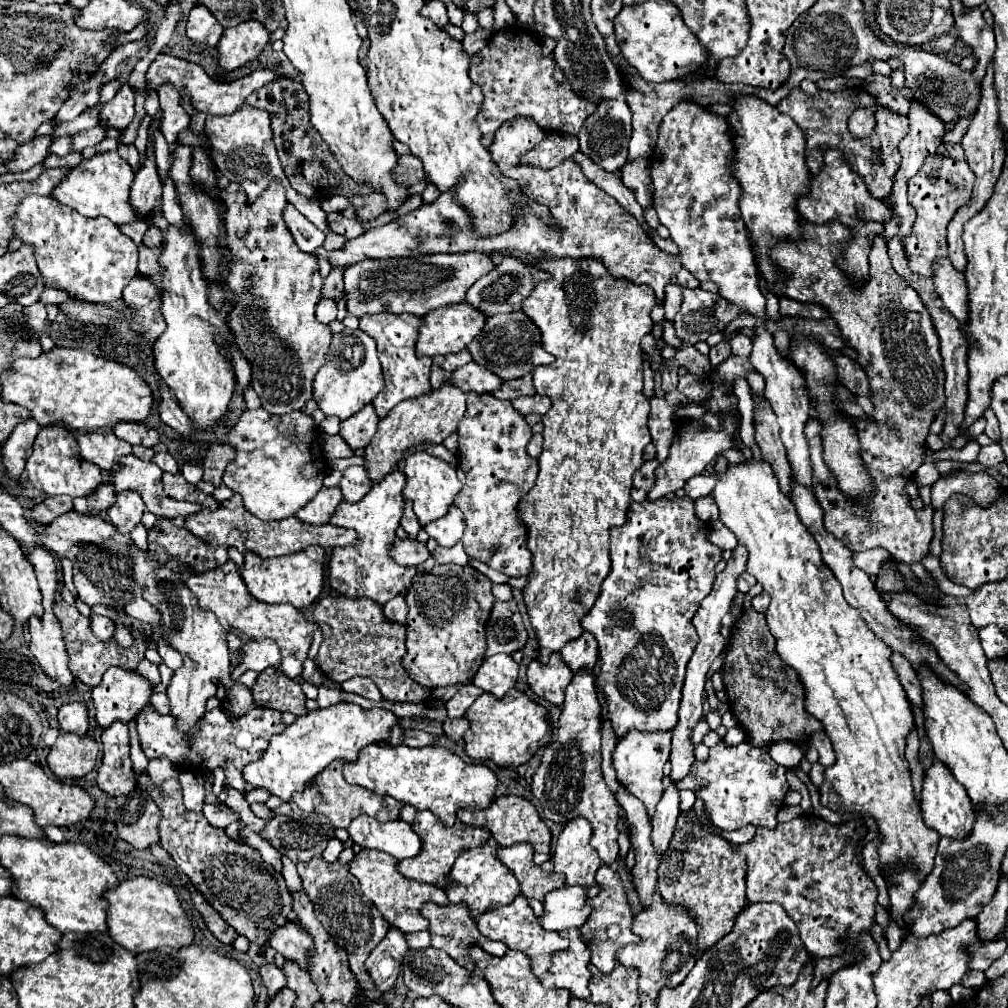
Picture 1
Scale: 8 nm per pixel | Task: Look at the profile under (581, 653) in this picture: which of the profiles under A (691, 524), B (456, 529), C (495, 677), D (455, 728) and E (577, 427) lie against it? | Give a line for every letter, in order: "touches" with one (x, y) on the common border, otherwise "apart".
A: touches (594, 640)
B: apart
C: apart
D: apart
E: touches (570, 640)

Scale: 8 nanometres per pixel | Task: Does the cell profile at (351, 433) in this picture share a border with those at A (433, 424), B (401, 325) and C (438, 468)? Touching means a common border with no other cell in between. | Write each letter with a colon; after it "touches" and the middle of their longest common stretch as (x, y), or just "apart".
A: touches (373, 434)
B: touches (376, 411)
C: apart

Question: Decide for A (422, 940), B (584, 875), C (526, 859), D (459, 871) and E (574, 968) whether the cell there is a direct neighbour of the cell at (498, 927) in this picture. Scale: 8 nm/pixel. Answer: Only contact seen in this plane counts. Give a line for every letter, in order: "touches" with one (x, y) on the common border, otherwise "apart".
A: apart
B: apart
C: touches (529, 905)
D: touches (499, 906)
E: touches (557, 952)

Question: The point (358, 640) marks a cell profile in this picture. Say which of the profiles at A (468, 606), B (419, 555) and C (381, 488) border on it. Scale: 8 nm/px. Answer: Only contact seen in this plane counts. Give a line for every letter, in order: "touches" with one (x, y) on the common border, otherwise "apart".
A: touches (405, 668)
B: apart
C: touches (360, 597)

